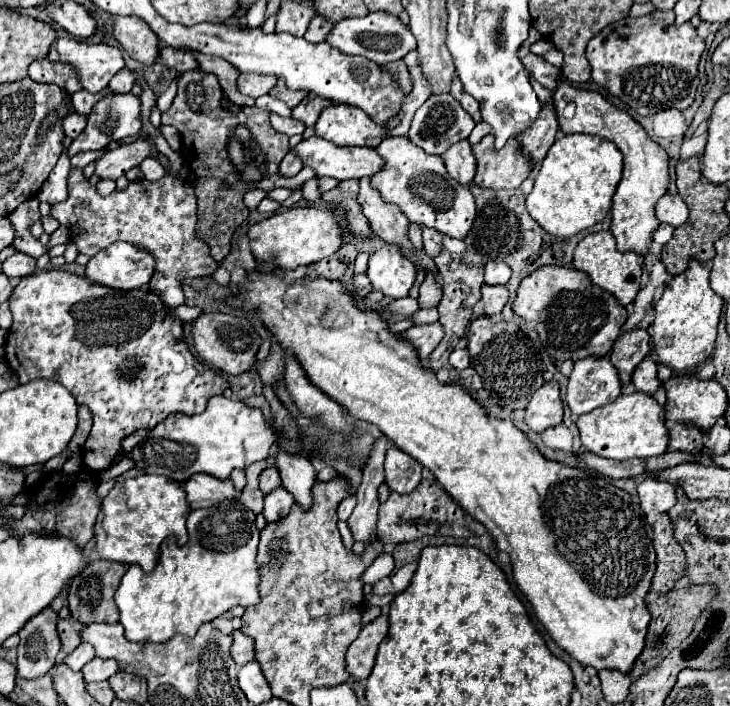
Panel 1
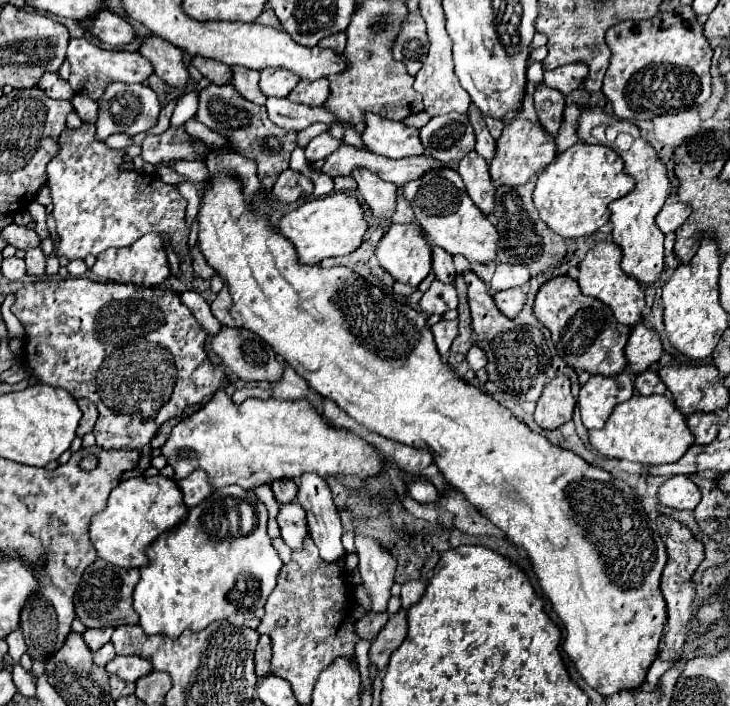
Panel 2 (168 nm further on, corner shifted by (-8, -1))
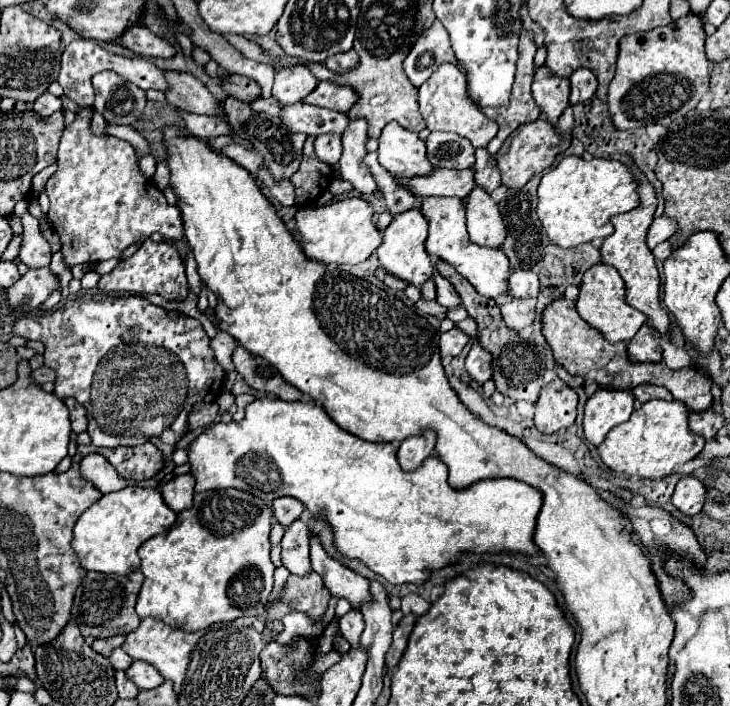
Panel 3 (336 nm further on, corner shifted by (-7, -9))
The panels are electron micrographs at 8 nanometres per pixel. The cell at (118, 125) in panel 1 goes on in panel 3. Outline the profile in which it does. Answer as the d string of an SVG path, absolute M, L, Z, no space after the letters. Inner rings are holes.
M102 71L92 79L96 99L94 109L104 115L106 121L116 125L134 125L144 107L146 107L146 93L132 83L126 83L114 71Z

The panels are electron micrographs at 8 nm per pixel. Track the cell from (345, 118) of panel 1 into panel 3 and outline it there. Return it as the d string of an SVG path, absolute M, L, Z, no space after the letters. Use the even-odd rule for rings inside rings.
M394 121L388 123L380 135L378 161L394 177L410 179L434 173L434 167L426 157L426 145L418 133L408 131Z

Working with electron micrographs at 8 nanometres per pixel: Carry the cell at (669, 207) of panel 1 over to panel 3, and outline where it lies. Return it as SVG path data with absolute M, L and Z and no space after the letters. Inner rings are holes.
M666 215L656 217L654 223L652 223L650 229L648 229L646 245L648 245L650 249L654 249L658 243L670 239L670 237L676 233L676 227L678 227L678 223L676 223L674 219L670 219L670 217L666 217Z

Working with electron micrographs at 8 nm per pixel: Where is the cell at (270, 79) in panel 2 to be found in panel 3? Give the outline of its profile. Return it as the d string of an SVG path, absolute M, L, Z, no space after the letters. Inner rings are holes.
M294 65L280 69L276 73L272 95L284 105L292 105L310 95L310 91L314 91L316 85L318 79L314 79L314 75L306 65Z

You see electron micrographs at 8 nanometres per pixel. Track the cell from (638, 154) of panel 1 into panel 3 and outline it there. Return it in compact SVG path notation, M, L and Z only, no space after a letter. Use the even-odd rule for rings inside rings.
M632 165L630 169L640 181L638 191L640 191L640 203L642 205L638 205L630 213L622 213L622 215L612 217L614 233L610 237L606 237L602 247L600 247L602 263L606 263L610 267L614 265L614 269L620 271L620 277L626 283L626 301L628 301L628 305L642 311L650 319L652 327L658 333L666 335L666 333L670 333L670 317L668 317L666 311L662 311L662 305L660 305L660 277L658 277L654 255L646 245L646 233L648 233L648 227L654 221L654 211L656 211L656 193L654 193L654 187L646 181L646 177L636 169L636 165Z

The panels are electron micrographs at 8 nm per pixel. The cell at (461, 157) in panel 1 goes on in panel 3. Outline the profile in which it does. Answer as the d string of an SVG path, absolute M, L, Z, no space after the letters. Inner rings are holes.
M474 187L466 205L468 233L470 241L482 247L500 249L506 239L506 227L500 217L496 203L488 193L482 193L482 187Z

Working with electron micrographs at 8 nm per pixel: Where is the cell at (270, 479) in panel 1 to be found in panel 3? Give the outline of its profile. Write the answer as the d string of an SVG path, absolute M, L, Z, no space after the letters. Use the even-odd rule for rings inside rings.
M278 497L278 499L274 499L272 509L274 509L274 519L282 527L288 527L302 515L304 505L298 503L298 499L294 499L294 497Z

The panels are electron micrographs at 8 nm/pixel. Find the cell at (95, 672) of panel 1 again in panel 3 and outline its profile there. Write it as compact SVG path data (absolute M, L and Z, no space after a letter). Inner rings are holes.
M134 661L132 667L126 671L128 679L136 683L138 689L154 689L158 685L162 685L166 679L162 679L162 675L146 661Z

